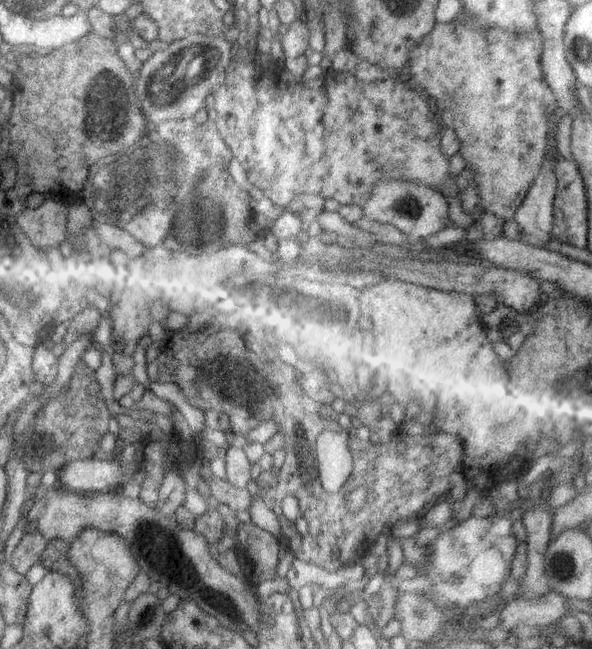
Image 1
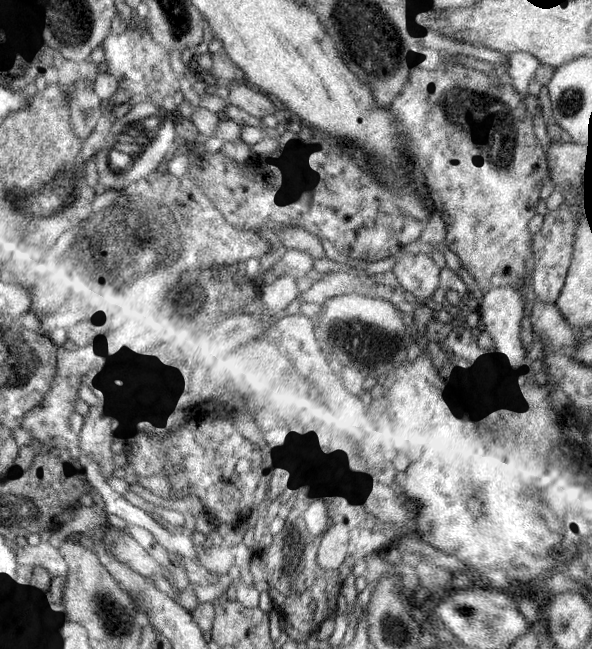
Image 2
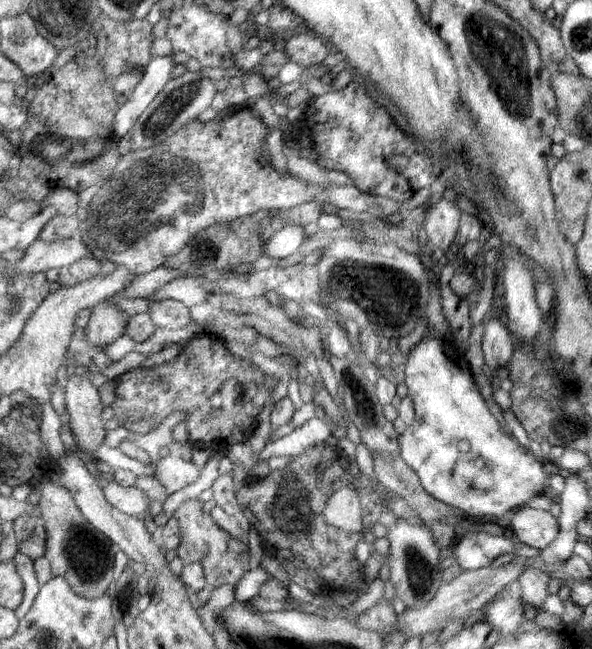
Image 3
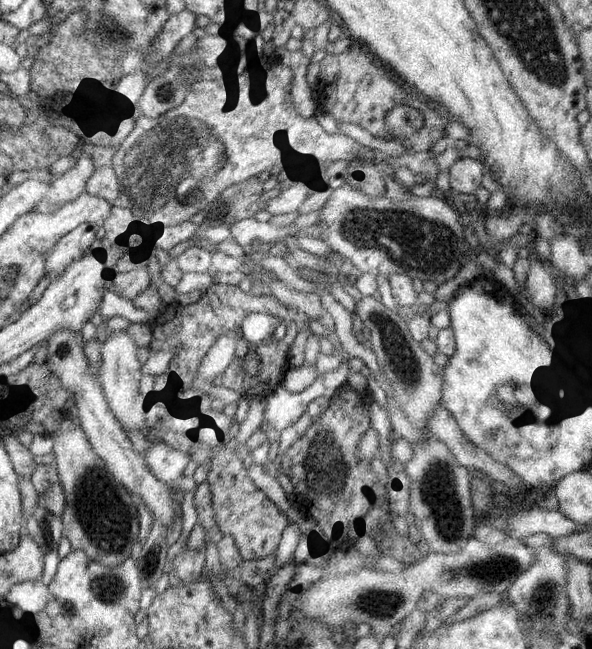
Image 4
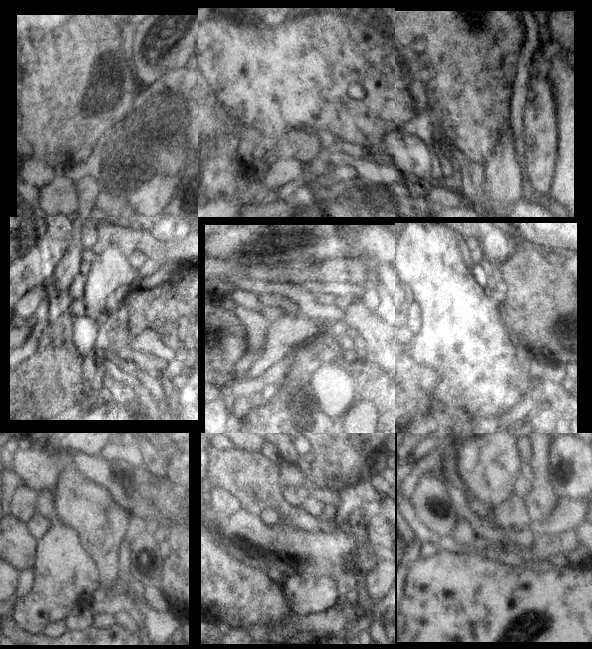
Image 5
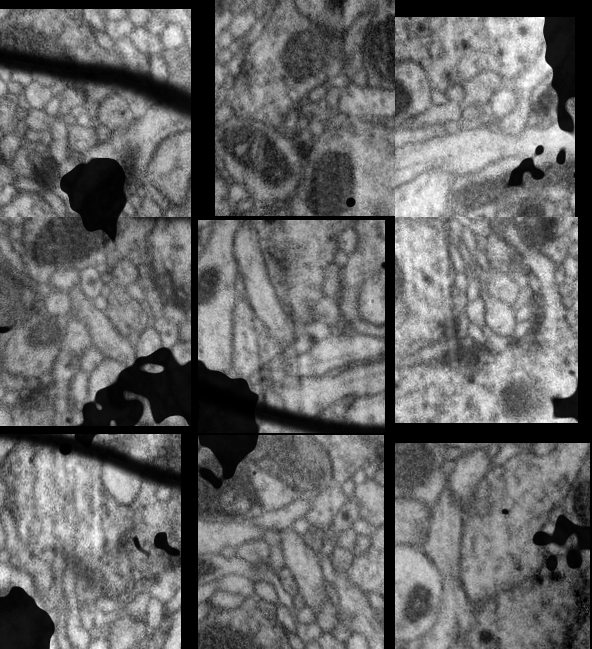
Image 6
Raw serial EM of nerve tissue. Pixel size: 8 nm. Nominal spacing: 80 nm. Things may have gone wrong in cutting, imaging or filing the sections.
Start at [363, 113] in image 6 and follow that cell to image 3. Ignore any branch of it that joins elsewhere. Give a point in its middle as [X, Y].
[20, 40]

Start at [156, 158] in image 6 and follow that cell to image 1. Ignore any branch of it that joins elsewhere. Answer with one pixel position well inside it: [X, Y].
[108, 568]

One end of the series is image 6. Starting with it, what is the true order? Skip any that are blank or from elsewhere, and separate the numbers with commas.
6, 1, 5, 2, 3, 4

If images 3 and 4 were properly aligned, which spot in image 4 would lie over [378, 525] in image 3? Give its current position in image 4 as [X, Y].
[405, 462]

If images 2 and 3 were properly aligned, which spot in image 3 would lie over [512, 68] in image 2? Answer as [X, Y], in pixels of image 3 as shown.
[529, 2]

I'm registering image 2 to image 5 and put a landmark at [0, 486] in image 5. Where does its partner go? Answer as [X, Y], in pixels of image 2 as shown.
[21, 575]

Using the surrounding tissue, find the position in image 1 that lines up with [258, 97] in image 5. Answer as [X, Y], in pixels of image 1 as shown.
[271, 163]

